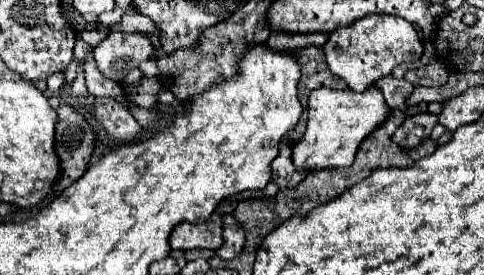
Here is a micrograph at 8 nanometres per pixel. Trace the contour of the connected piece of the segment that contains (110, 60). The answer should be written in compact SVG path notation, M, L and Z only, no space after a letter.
M111 32L93 50L93 58L97 62L99 72L117 84L121 84L133 68L149 60L151 54L153 44L147 40L145 34L125 34L125 32Z

